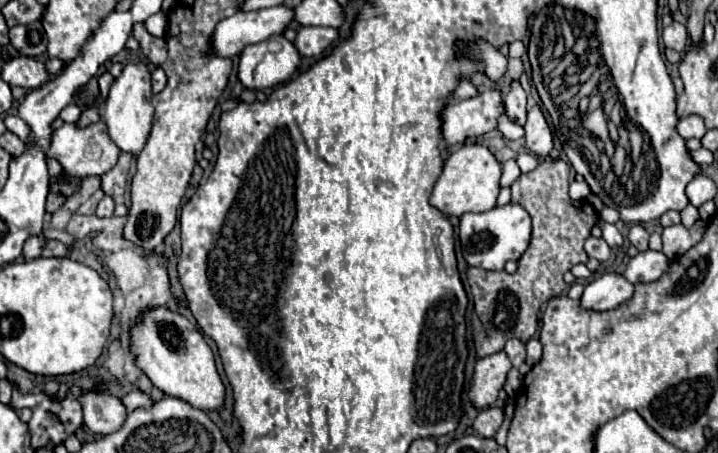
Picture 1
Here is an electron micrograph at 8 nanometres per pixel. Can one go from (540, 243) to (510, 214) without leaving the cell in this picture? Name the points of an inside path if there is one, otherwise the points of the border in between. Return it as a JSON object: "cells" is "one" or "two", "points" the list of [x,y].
{"cells":"two","points":[[510,202],[515,205],[521,205],[529,213],[532,221],[529,246],[517,261]]}

